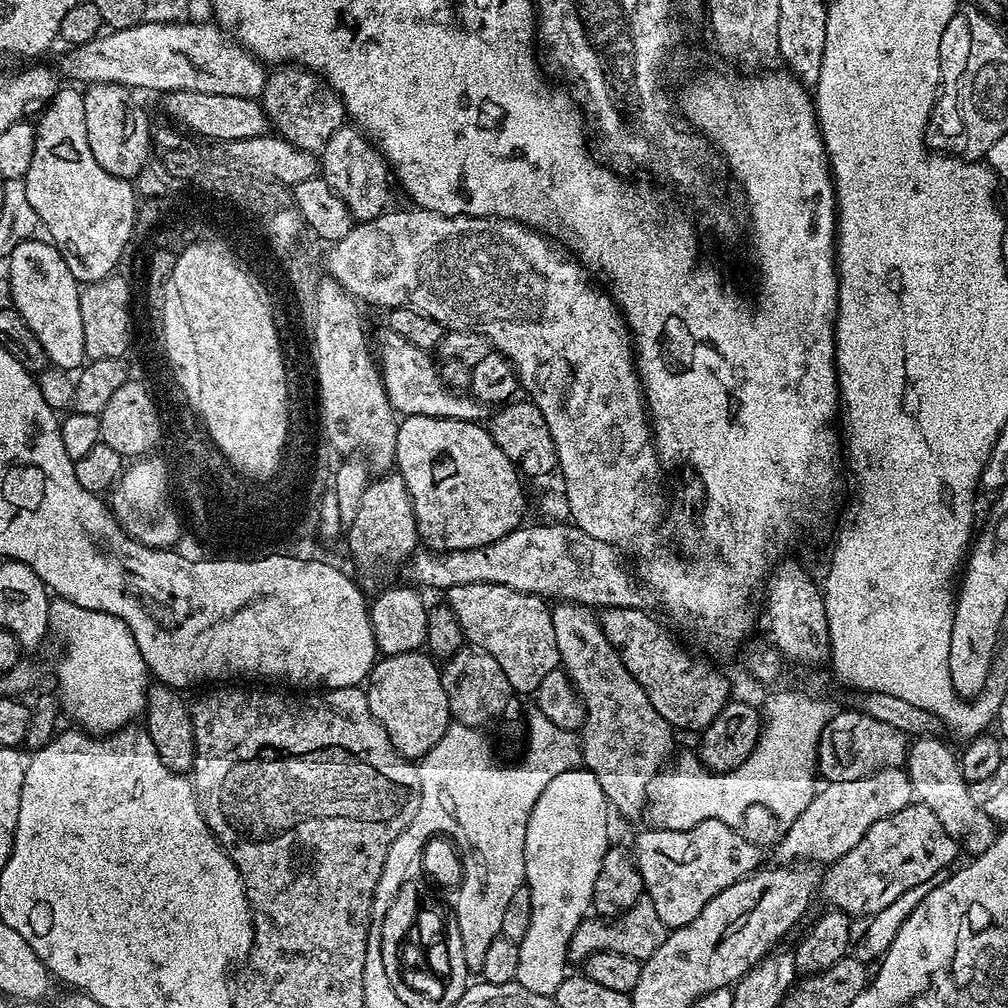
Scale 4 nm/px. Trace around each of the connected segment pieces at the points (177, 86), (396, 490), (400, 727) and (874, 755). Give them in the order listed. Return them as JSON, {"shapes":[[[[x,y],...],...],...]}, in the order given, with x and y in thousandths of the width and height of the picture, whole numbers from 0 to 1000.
{"shapes":[[[[210,22],[190,23],[135,24],[132,28],[104,31],[89,42],[68,47],[60,60],[59,70],[79,85],[122,83],[128,89],[144,87],[158,93],[192,89],[249,99],[261,96],[263,64],[221,27]]],[[[377,470],[372,474],[366,475],[365,481],[363,482],[361,489],[359,490],[357,497],[355,498],[355,504],[351,506],[349,515],[344,517],[343,524],[345,524],[345,544],[358,556],[361,560],[393,560],[404,557],[406,553],[414,547],[415,544],[415,533],[413,530],[413,515],[409,510],[409,499],[405,497],[405,487],[401,481],[401,475],[396,470]]],[[[414,645],[374,654],[365,669],[363,686],[371,712],[381,721],[397,749],[421,750],[442,728],[446,717],[442,685],[438,685],[437,663],[428,650]]],[[[837,704],[814,728],[810,750],[812,766],[820,777],[827,777],[859,772],[877,762],[896,763],[902,741],[902,731],[887,720],[852,704]]]]}

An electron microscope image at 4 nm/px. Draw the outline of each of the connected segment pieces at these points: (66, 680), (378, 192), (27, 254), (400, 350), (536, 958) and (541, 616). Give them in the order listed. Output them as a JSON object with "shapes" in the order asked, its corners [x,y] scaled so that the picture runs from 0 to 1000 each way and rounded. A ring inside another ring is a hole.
{"shapes":[[[[56,593],[48,601],[48,622],[60,630],[67,646],[56,663],[60,674],[58,693],[63,705],[66,709],[68,706],[88,728],[110,728],[128,721],[145,701],[149,671],[125,617]]],[[[342,125],[333,130],[315,153],[315,167],[319,172],[320,179],[327,185],[327,188],[331,188],[331,192],[335,192],[335,196],[339,196],[339,200],[343,200],[350,219],[370,218],[375,216],[386,205],[385,175],[387,179],[387,168],[385,160],[382,159],[381,152],[356,127]]],[[[44,236],[22,240],[12,254],[7,255],[8,282],[12,285],[11,301],[34,327],[34,335],[42,339],[42,347],[53,365],[75,367],[84,360],[85,339],[81,335],[80,283],[69,272],[63,251]],[[72,365],[72,366],[71,366]]],[[[381,323],[373,333],[371,349],[373,353],[377,352],[375,368],[381,379],[387,403],[398,414],[434,413],[443,417],[470,417],[473,419],[481,416],[481,402],[467,392],[442,385],[437,378],[434,358],[432,356],[429,358],[425,354],[428,352],[422,346],[411,343],[411,339],[403,339],[403,335],[396,334],[395,331],[391,331],[391,327]]],[[[578,760],[554,768],[554,772],[550,772],[550,776],[546,776],[546,780],[538,784],[534,796],[530,796],[530,804],[522,819],[520,840],[520,872],[526,883],[528,906],[524,929],[514,934],[516,949],[511,971],[511,975],[522,978],[522,982],[530,986],[551,989],[554,978],[564,963],[565,931],[575,914],[584,908],[589,887],[589,871],[593,871],[597,851],[605,840],[603,806],[605,807],[605,799],[593,772]]],[[[493,579],[450,581],[443,584],[442,591],[442,598],[450,605],[461,632],[471,642],[482,645],[482,649],[490,649],[490,657],[498,661],[498,669],[502,669],[513,688],[531,688],[538,673],[542,673],[546,665],[557,662],[548,604],[541,592],[525,591],[523,587]]]]}

